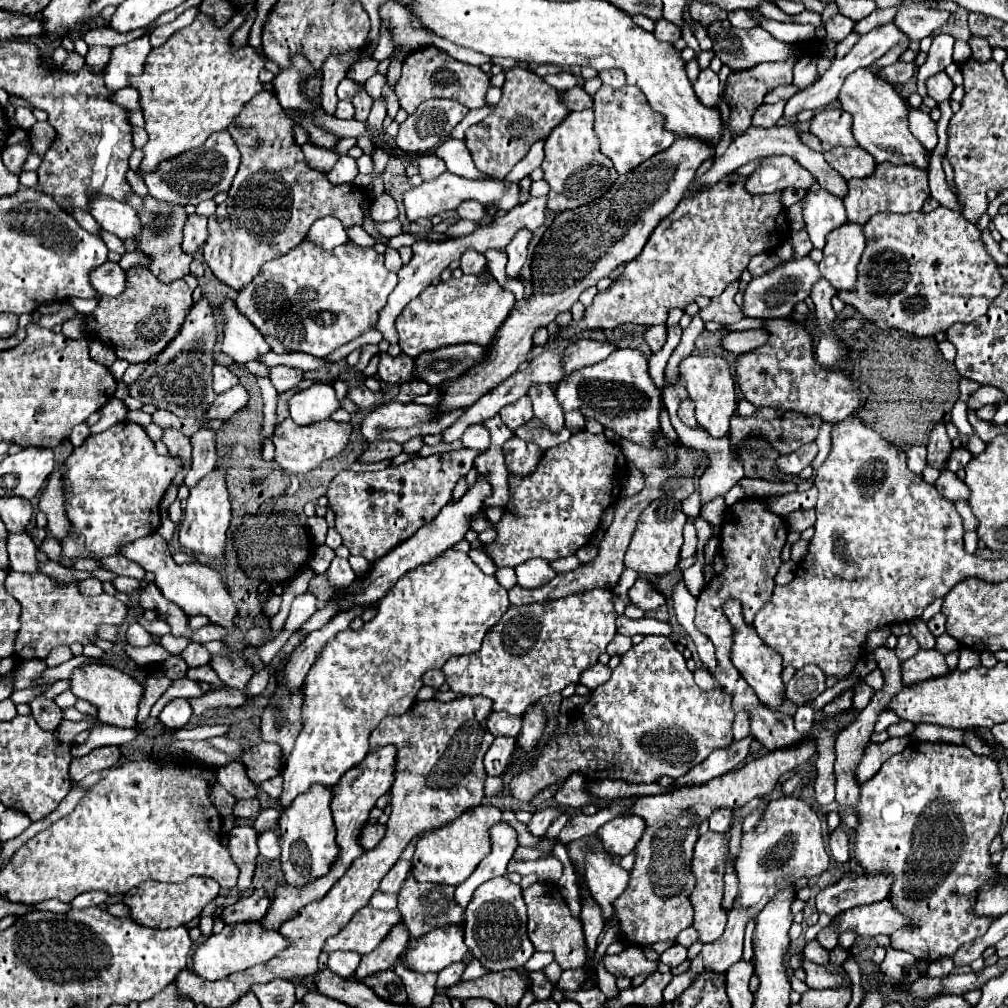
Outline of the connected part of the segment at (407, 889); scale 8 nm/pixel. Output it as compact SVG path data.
M409 871L407 879L403 881L397 901L399 901L399 911L403 915L403 925L409 929L411 937L421 937L427 931L435 927L443 927L447 923L463 923L463 909L455 903L453 899L455 887L451 885L439 885L439 883L419 883L413 873Z

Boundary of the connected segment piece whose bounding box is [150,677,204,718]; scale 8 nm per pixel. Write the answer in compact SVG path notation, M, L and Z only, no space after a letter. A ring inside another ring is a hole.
M183 677L172 682L167 691L157 700L150 712L150 717L157 718L165 705L174 698L201 697L204 693L197 682Z

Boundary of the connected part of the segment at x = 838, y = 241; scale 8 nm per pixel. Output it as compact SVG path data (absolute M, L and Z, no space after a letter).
M849 223L847 227L839 227L839 231L833 231L827 237L827 247L823 249L823 261L819 263L821 275L837 289L837 291L853 291L855 281L857 281L857 265L861 259L861 253L865 249L865 237L863 237L863 227Z

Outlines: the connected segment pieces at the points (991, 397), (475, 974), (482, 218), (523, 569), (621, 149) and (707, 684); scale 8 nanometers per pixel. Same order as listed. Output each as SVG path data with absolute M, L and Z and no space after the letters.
M981 385L967 401L967 405L971 409L981 409L983 405L987 403L993 403L993 405L1005 405L1007 403L1007 395L995 387L995 385Z
M474 957L465 969L460 981L477 979L487 973L489 973L489 971Z
M467 201L467 203L461 203L459 209L457 209L459 217L461 219L471 219L475 221L479 227L487 227L493 223L493 217L487 215L485 207L481 203L475 203L475 201Z
M529 559L529 561L521 563L519 567L515 567L515 573L517 573L517 579L519 579L517 583L525 589L541 587L557 575L545 559Z
M603 85L593 97L593 111L595 111L595 133L601 141L601 151L613 161L619 175L633 171L639 163L647 161L651 155L665 151L679 137L673 131L665 129L665 119L661 113L651 111L647 107L647 99L643 99L639 87L625 85L621 89L611 89Z
M695 669L695 683L703 689L703 691L711 691L717 687L713 675L707 669Z

